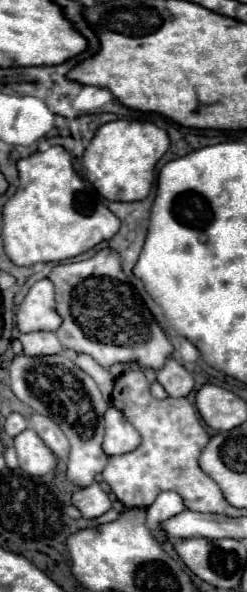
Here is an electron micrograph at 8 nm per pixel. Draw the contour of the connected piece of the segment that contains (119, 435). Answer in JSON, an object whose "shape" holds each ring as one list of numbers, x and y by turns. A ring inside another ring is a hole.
{"shape":[[109,408,105,412,105,438,103,438,103,452,107,456,127,454,133,452,141,444,139,432,127,422,123,412,117,408]]}

